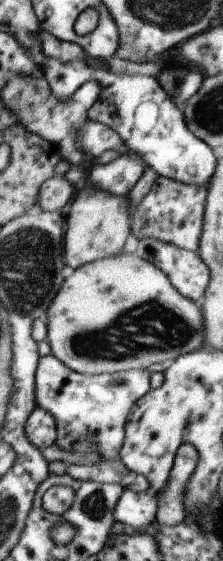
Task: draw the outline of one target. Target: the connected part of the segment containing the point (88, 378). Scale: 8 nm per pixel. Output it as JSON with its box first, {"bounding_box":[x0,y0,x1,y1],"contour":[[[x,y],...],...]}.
{"bounding_box":[34,355,150,462],"contour":[[[47,355],[37,360],[34,374],[35,405],[49,412],[57,422],[57,439],[55,445],[63,451],[82,454],[95,452],[99,456],[97,462],[117,460],[119,462],[119,448],[122,447],[125,432],[125,422],[129,408],[150,389],[150,373],[147,369],[128,370],[113,374],[85,375],[67,368],[56,356]]]}

